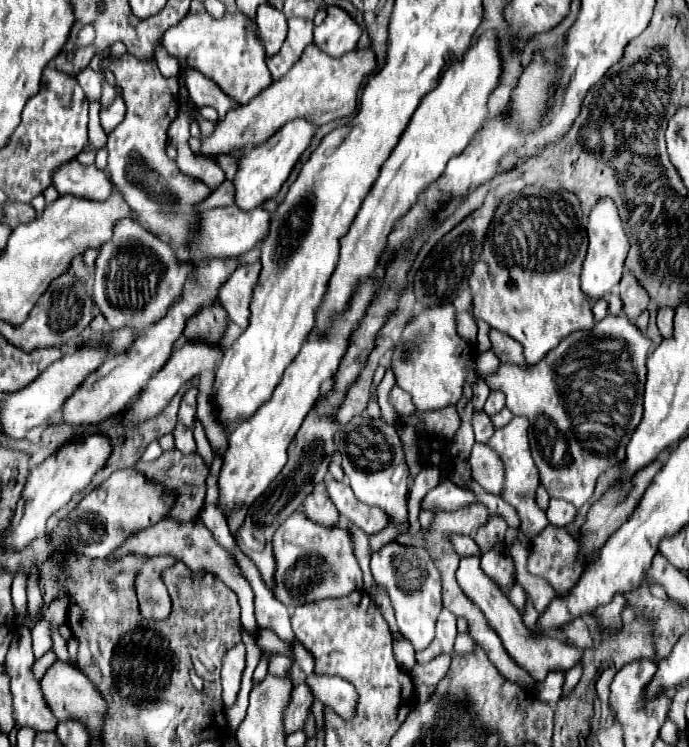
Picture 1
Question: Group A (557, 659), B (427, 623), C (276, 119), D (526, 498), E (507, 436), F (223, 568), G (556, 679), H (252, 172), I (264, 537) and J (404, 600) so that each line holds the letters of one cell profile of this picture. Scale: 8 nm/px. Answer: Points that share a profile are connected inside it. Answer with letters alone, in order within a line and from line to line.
A
B J
C
D E
F
G
H
I

